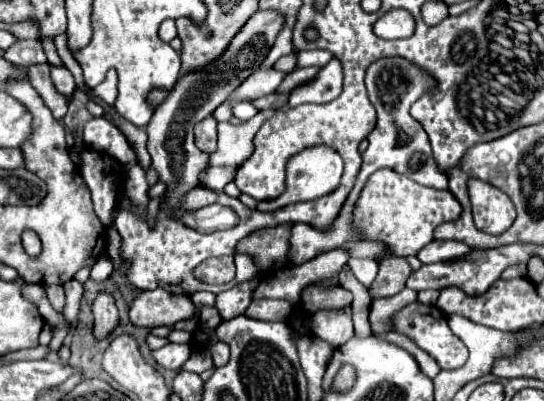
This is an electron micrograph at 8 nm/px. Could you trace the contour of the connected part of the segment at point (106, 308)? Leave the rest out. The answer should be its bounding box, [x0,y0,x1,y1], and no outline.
[93,292,119,340]

